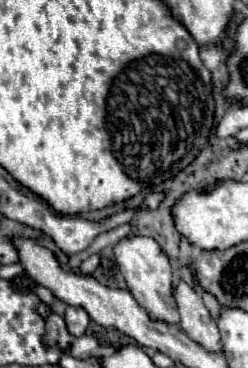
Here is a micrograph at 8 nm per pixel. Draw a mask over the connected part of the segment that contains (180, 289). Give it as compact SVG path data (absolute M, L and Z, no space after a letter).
M182 280L174 286L172 294L174 294L174 300L176 300L178 314L180 314L178 326L192 340L196 340L200 346L208 348L208 352L222 350L220 332L218 332L216 322L212 320L210 312L206 310L202 298Z

